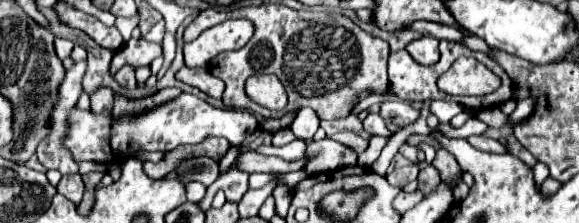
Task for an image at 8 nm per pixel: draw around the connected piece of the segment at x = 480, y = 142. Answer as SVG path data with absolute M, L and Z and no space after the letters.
M478 135L478 137L470 137L468 143L476 145L478 149L482 151L488 151L488 153L508 153L508 147L502 145L500 141L494 141L494 139L488 139L484 135Z

